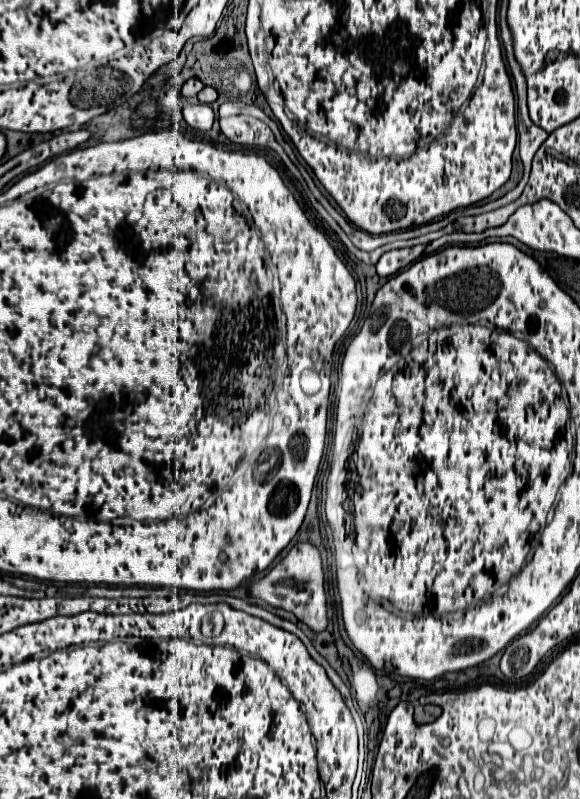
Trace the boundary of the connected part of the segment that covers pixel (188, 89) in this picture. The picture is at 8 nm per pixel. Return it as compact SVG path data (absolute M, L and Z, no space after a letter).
M188 80L184 86L182 86L182 96L184 98L196 98L196 94L204 88L204 84L200 80Z

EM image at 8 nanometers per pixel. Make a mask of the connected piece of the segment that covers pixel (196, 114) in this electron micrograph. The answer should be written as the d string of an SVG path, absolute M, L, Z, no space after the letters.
M186 104L184 118L192 128L206 132L214 124L214 110L208 104Z

